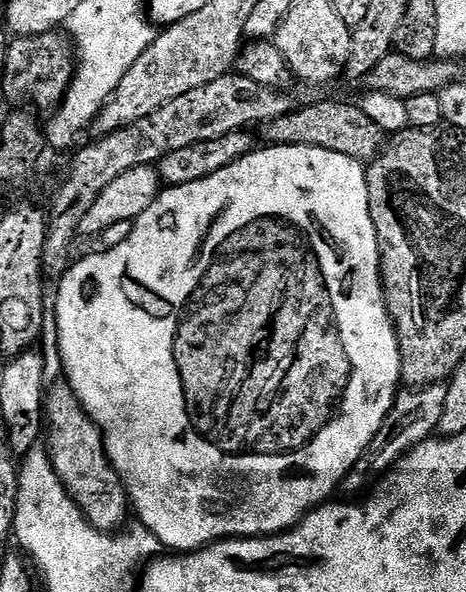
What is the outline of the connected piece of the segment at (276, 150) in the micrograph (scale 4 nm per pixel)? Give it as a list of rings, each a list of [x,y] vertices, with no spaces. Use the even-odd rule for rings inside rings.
[[[267,145],[246,153],[241,159],[229,163],[229,167],[221,167],[217,175],[209,175],[205,179],[197,179],[197,183],[172,185],[164,188],[149,208],[141,211],[141,215],[130,226],[131,234],[124,241],[116,243],[112,249],[104,253],[91,253],[83,257],[63,278],[57,287],[56,319],[58,321],[60,359],[66,382],[77,395],[83,409],[92,417],[99,430],[103,433],[103,446],[112,467],[123,480],[123,488],[127,490],[127,499],[132,510],[139,512],[138,524],[143,525],[159,540],[160,546],[179,553],[190,553],[214,545],[216,541],[225,541],[228,537],[271,537],[274,533],[283,533],[294,529],[312,509],[330,502],[336,496],[344,479],[352,467],[363,457],[364,451],[371,446],[371,441],[379,434],[379,428],[385,423],[395,398],[401,392],[403,360],[399,350],[399,337],[395,334],[395,324],[387,310],[387,301],[383,297],[383,278],[379,271],[379,240],[375,224],[371,218],[369,207],[369,187],[367,186],[367,170],[360,162],[354,161],[349,155],[341,155],[337,151],[325,151],[300,145]]]

